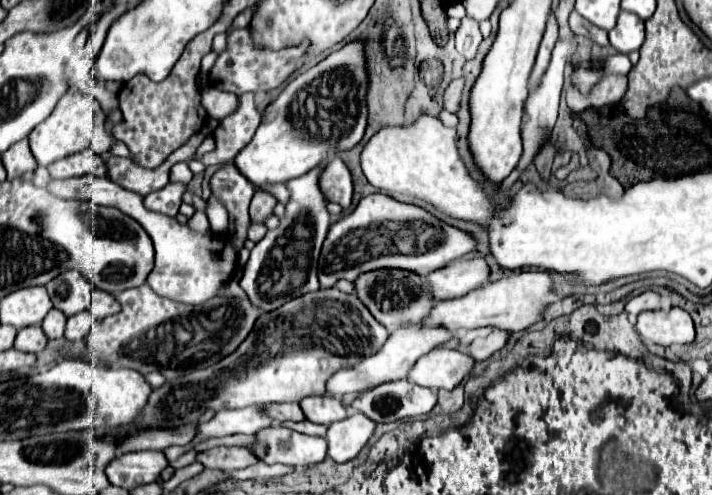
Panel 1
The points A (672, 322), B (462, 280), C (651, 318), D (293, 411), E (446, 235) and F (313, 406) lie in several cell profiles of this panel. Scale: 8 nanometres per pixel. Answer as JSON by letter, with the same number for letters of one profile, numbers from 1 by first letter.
{"A":1,"B":2,"C":1,"D":3,"E":4,"F":5}

